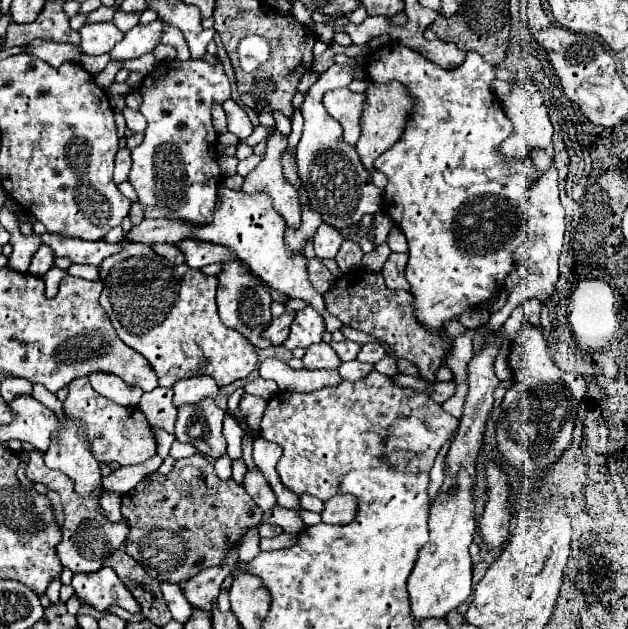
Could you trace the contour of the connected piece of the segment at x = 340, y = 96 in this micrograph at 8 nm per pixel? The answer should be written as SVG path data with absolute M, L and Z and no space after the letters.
M336 88L330 90L324 96L324 108L330 112L332 118L336 118L344 128L344 140L348 144L356 144L360 138L360 116L364 110L366 94L356 94L348 88Z

